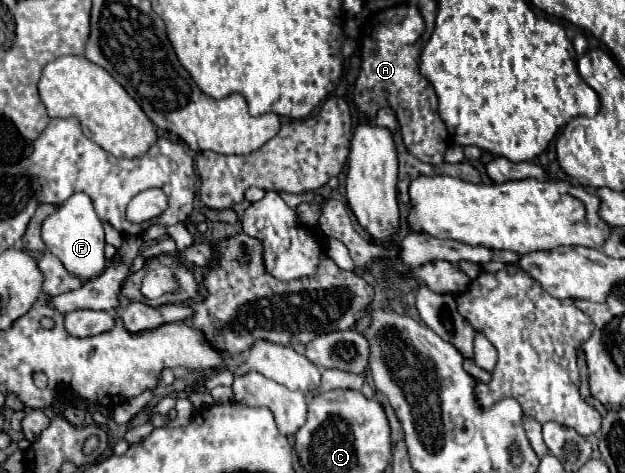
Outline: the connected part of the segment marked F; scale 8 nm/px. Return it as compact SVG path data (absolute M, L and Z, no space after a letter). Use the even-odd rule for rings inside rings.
M82 192L72 194L62 206L56 208L56 212L52 216L48 216L48 220L44 220L42 240L46 242L48 250L60 258L64 268L80 280L96 278L106 268L106 256L104 256L106 242L104 242L102 220L98 218L98 214L94 210L92 200Z

